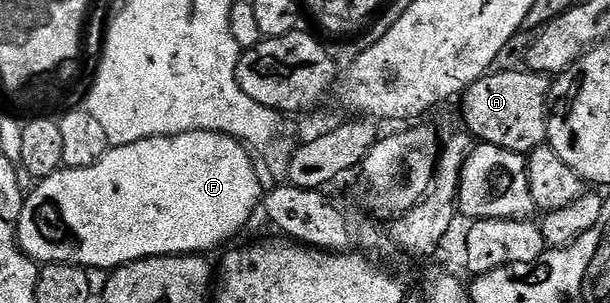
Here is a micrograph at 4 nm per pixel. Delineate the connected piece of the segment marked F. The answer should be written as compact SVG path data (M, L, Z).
M183 132L170 138L148 138L139 140L135 144L112 147L95 164L87 168L75 168L70 170L62 168L56 170L51 176L40 179L33 191L28 191L21 207L21 215L17 221L17 244L21 251L38 264L58 262L59 264L71 264L92 268L94 271L105 270L112 272L118 266L126 266L128 262L137 262L141 258L162 258L164 254L196 254L204 255L204 250L213 250L216 246L224 247L228 238L233 238L249 222L249 217L259 210L262 205L263 189L261 190L261 178L253 167L254 159L250 151L235 138L228 138L226 134L215 132Z

